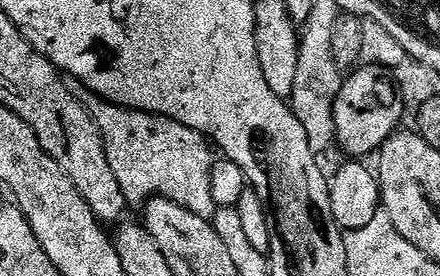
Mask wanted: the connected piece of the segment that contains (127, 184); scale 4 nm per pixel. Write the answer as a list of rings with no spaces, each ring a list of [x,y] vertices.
[[[74,81],[71,89],[73,95],[84,104],[86,110],[92,113],[97,126],[101,129],[101,139],[105,145],[107,160],[111,164],[111,172],[115,172],[115,180],[119,180],[121,189],[125,191],[126,203],[138,202],[141,204],[155,197],[166,198],[195,212],[195,216],[212,219],[219,209],[211,194],[215,156],[213,156],[211,143],[205,135],[158,114],[144,114],[142,110],[127,110],[112,105],[105,99],[98,98],[96,92],[87,88],[82,82]]]

